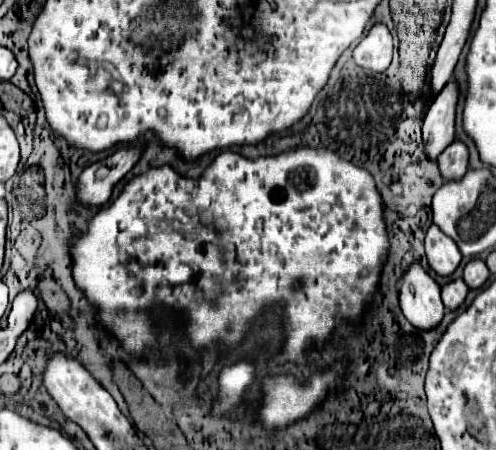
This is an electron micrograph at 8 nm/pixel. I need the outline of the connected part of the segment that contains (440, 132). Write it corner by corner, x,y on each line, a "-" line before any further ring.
450,79
444,89
436,95
432,101
424,125
422,125
422,137
426,143
426,153
430,159
436,159
438,153
444,151
444,147
450,145
456,131
456,103
458,103
458,81

